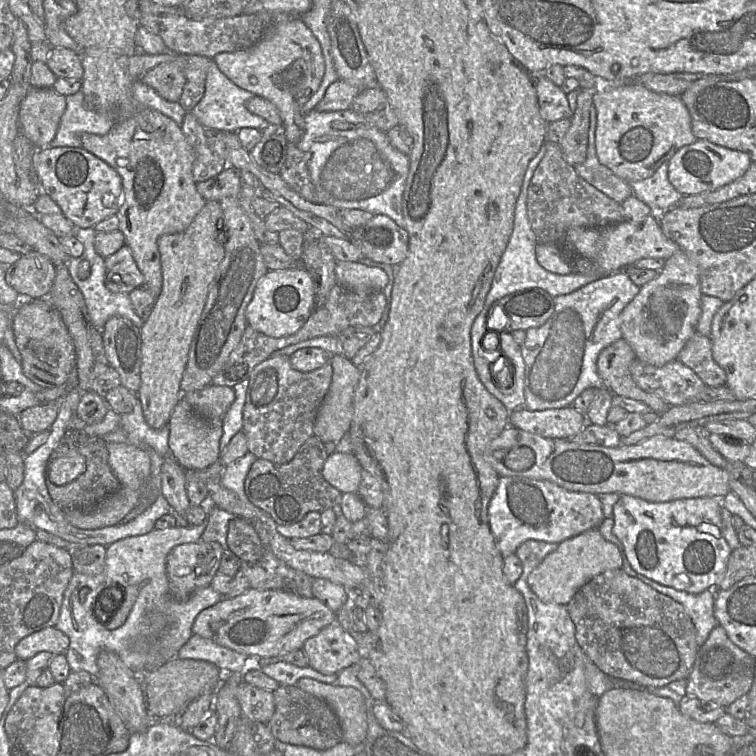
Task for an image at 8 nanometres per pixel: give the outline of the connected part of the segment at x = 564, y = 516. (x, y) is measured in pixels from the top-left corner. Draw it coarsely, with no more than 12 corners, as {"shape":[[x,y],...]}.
{"shape":[[499,478],[488,506],[503,557],[561,543],[605,516],[599,497]]}

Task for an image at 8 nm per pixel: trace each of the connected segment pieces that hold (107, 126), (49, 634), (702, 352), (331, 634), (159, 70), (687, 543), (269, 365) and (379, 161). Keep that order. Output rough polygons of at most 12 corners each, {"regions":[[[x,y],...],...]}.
{"regions":[[[82,90],[66,109],[50,147],[81,148],[85,133],[104,136],[111,111],[89,110]],[[55,626],[23,638],[17,659],[38,653],[65,654],[69,637]],[[696,332],[680,351],[681,363],[709,387],[726,384],[710,336]],[[338,622],[307,639],[309,666],[338,674],[361,659]],[[174,62],[157,65],[139,80],[169,102],[186,83]],[[621,495],[613,533],[631,567],[691,594],[732,552],[724,497]],[[271,355],[251,372],[248,450],[290,462],[332,382]],[[351,109],[304,114],[319,203],[405,228],[408,155]]]}

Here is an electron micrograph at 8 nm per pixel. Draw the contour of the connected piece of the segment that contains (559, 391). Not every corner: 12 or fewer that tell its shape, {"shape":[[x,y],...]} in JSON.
{"shape":[[621,270],[526,330],[525,408],[606,388],[597,358],[639,291]]}

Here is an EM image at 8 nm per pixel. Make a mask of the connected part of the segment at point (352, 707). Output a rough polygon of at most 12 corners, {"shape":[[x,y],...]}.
{"shape":[[301,678],[300,689],[324,700],[343,741],[364,743],[367,704],[354,687]]}

